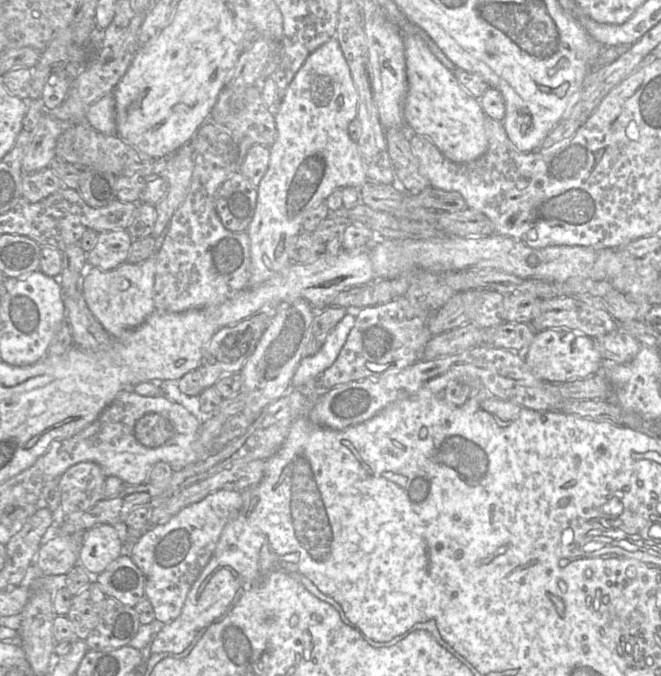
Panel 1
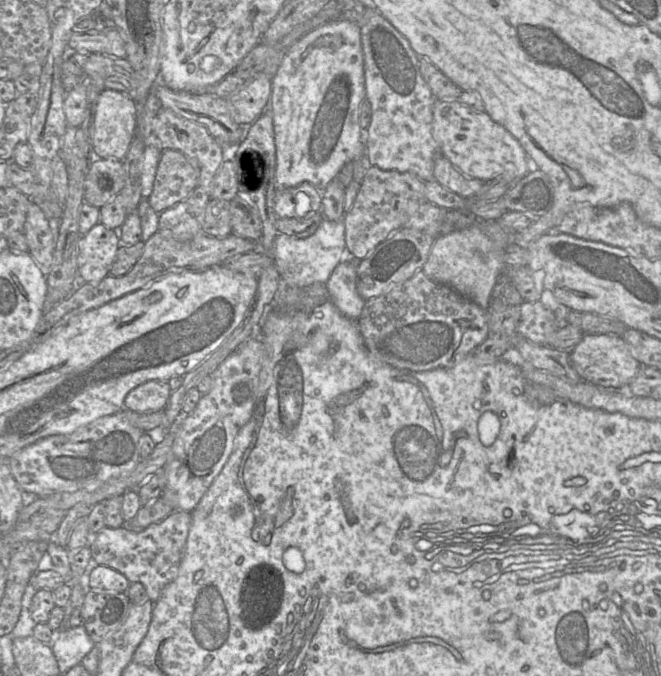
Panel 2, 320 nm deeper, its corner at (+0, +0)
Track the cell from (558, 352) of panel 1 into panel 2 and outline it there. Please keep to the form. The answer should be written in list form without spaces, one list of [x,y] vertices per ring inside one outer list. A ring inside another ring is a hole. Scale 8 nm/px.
[[[584,334],[570,352],[570,358],[581,380],[615,390],[626,389],[642,366],[621,337],[608,334]]]

